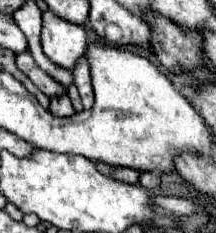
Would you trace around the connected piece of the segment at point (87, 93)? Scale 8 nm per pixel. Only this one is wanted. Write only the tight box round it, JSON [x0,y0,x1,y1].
[74,58,94,108]

